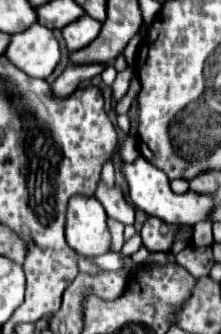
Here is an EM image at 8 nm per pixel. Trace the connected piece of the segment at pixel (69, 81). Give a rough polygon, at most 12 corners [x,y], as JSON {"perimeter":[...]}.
{"perimeter":[[68,64],[52,84],[56,96],[68,96],[80,82],[92,80],[106,64]]}

